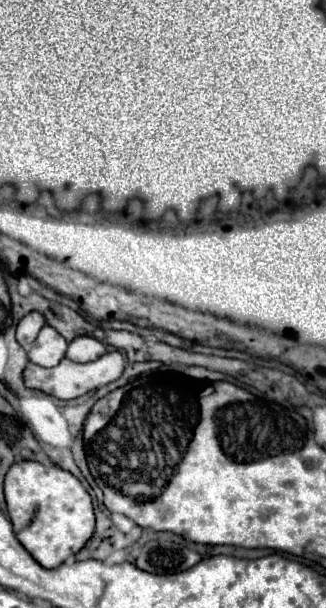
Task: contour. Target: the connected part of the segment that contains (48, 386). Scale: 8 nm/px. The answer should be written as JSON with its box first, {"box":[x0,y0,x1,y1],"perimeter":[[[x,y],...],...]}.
{"box":[22,352,124,400],"perimeter":[[[108,352],[100,360],[94,360],[94,362],[88,362],[88,364],[76,364],[76,362],[68,360],[68,358],[64,358],[54,368],[42,368],[42,366],[36,366],[36,364],[28,362],[24,372],[22,372],[22,378],[24,378],[26,388],[40,390],[40,392],[44,392],[44,394],[48,394],[52,398],[58,398],[58,400],[74,400],[78,396],[84,396],[90,390],[96,390],[96,388],[100,388],[104,384],[114,382],[116,378],[120,378],[122,372],[124,372],[122,354],[120,352]]]}

